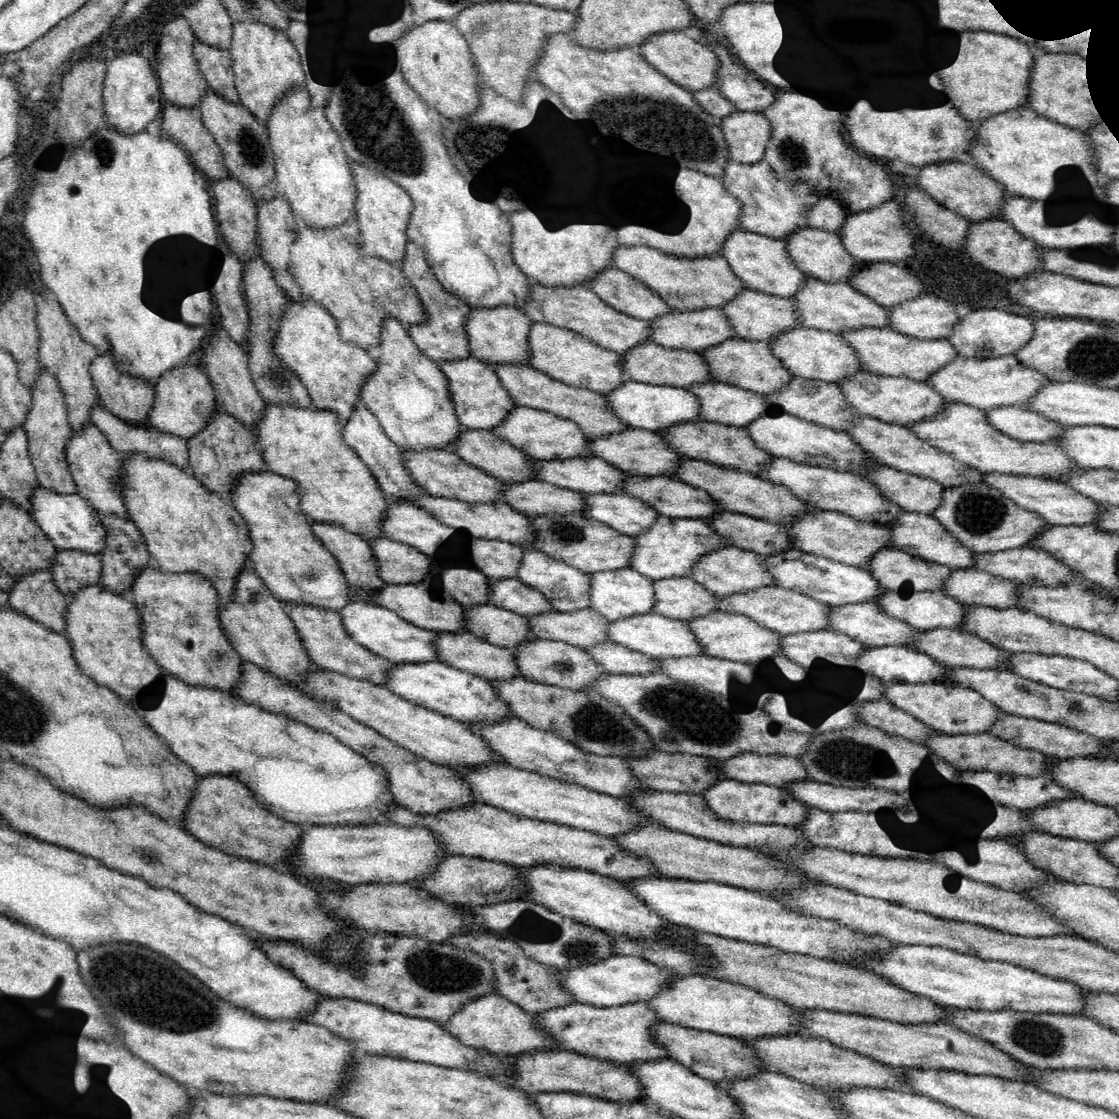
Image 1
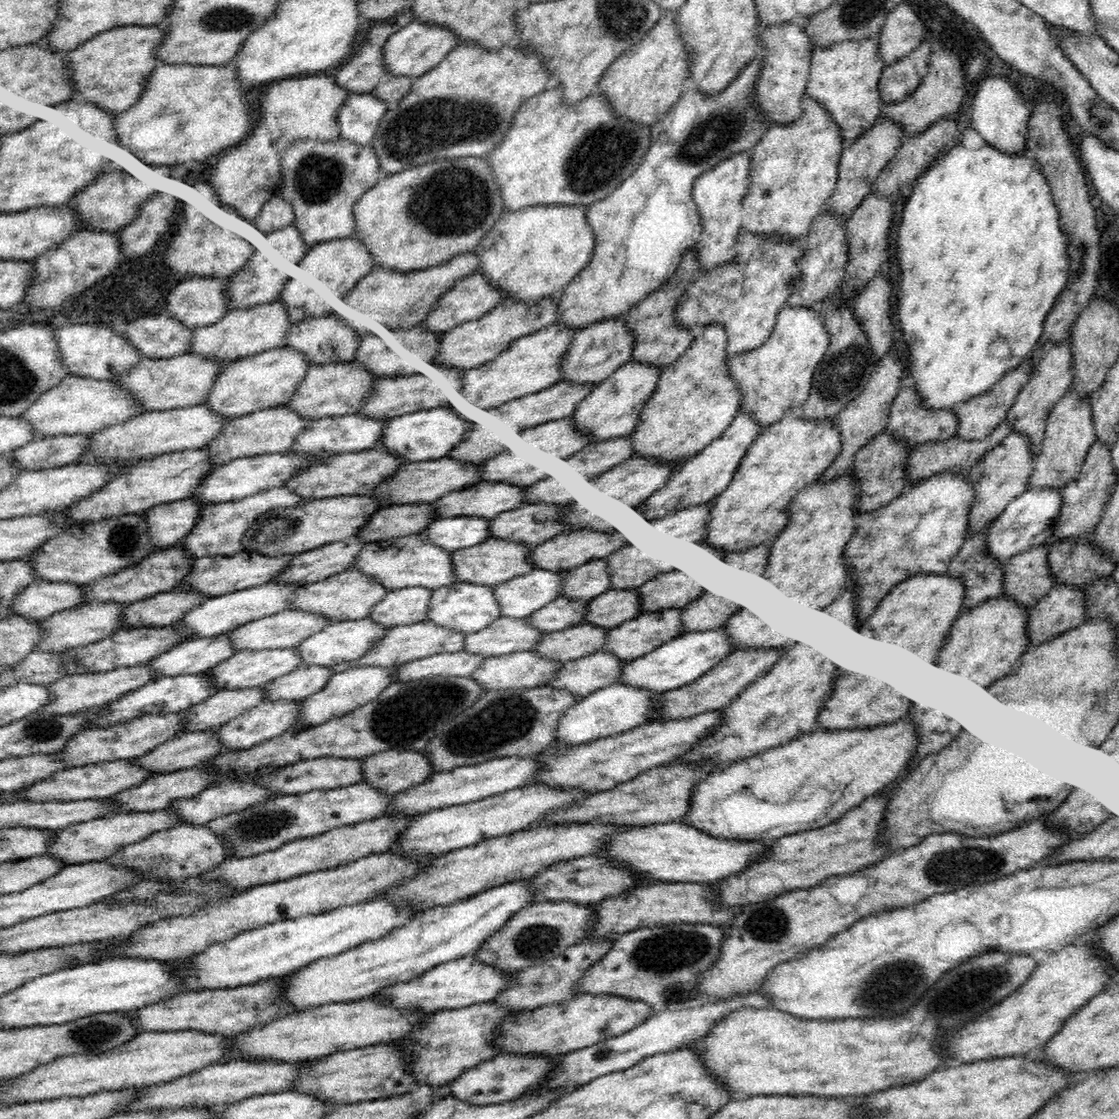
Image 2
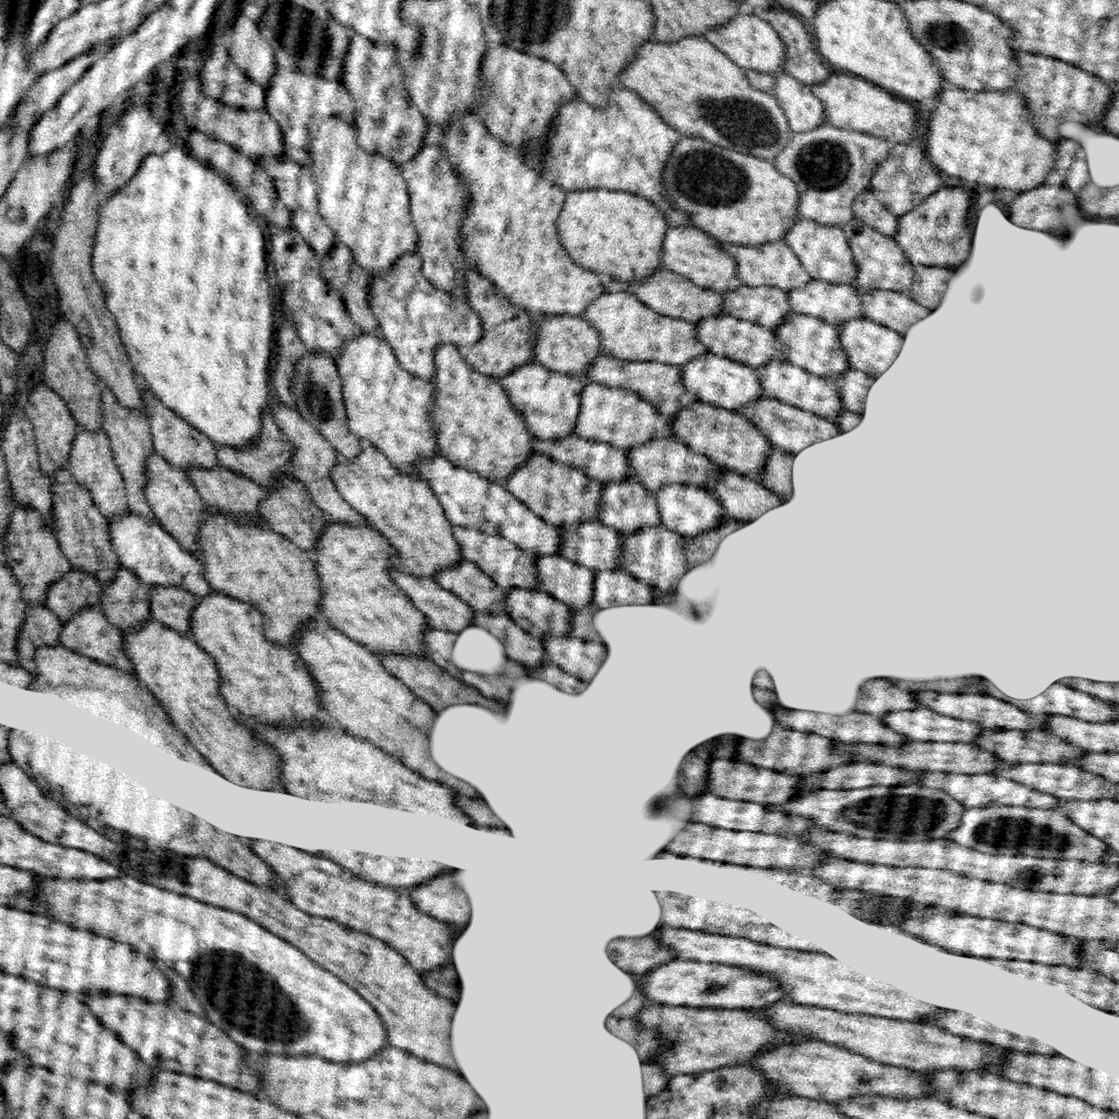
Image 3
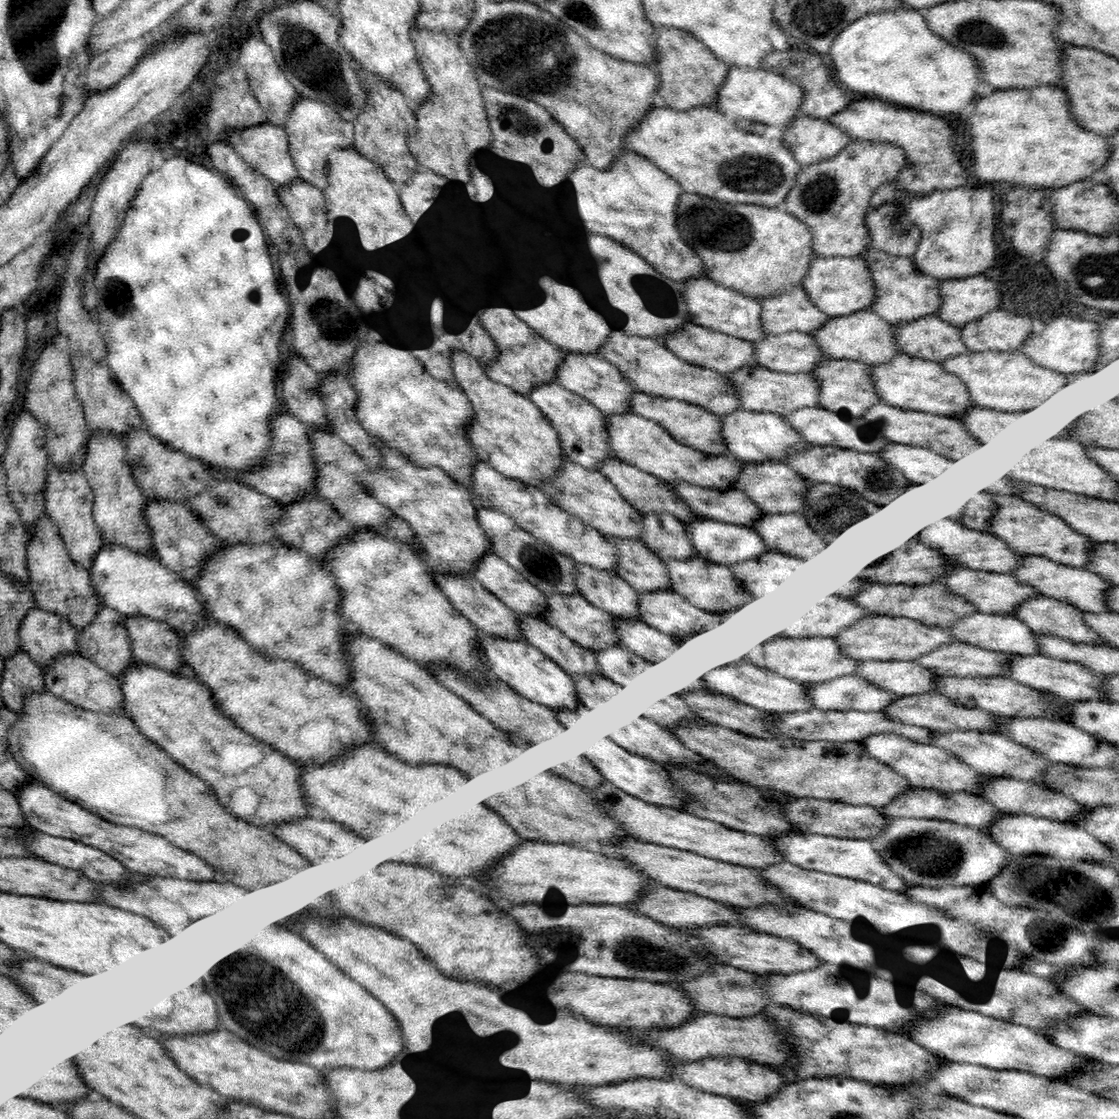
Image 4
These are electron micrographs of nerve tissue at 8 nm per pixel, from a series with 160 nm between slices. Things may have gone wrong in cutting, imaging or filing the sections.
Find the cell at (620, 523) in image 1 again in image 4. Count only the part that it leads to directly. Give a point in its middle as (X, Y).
(722, 543)

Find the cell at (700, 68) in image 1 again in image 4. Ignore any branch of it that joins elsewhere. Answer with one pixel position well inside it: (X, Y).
(760, 96)

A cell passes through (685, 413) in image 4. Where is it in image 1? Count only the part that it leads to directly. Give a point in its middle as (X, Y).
(528, 387)

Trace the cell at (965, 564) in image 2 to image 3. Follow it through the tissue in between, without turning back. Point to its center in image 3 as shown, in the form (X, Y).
(173, 606)

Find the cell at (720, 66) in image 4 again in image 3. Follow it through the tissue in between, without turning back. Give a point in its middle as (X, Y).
(684, 7)

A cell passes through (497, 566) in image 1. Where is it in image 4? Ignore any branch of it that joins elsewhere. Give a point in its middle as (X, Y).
(612, 593)

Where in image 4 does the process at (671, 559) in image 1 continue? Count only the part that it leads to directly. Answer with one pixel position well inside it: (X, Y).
(775, 579)

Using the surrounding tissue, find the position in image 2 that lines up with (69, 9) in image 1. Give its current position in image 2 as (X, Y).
(1066, 5)

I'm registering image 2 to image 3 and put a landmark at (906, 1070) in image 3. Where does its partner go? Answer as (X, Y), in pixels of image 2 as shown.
(223, 1077)

